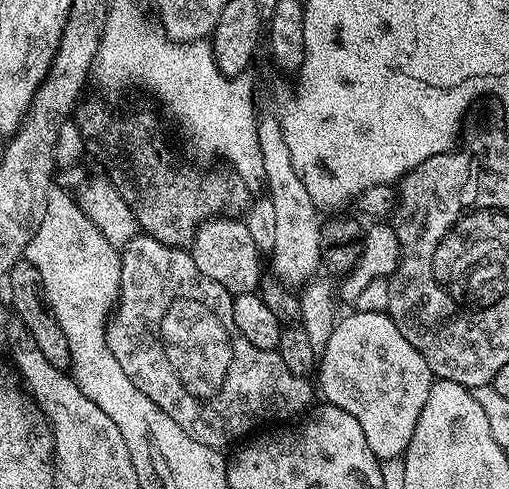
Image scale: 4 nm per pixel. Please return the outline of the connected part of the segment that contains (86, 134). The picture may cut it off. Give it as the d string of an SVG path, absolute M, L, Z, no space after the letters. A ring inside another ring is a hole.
M84 98L78 104L77 110L74 112L73 121L79 127L79 132L83 137L83 145L88 156L92 155L101 166L104 167L106 178L111 180L111 184L119 190L120 197L123 198L129 210L135 214L136 224L146 234L152 235L157 241L161 241L170 247L190 248L191 242L195 239L195 234L199 232L201 224L207 222L212 217L222 217L224 219L243 219L246 216L247 210L251 208L253 202L252 184L246 183L241 177L241 173L237 173L230 165L215 165L219 167L190 167L187 163L174 163L169 156L163 155L167 151L167 139L163 136L163 127L159 124L159 119L151 111L131 111L128 115L122 115L119 111L110 111L105 104L99 99Z

